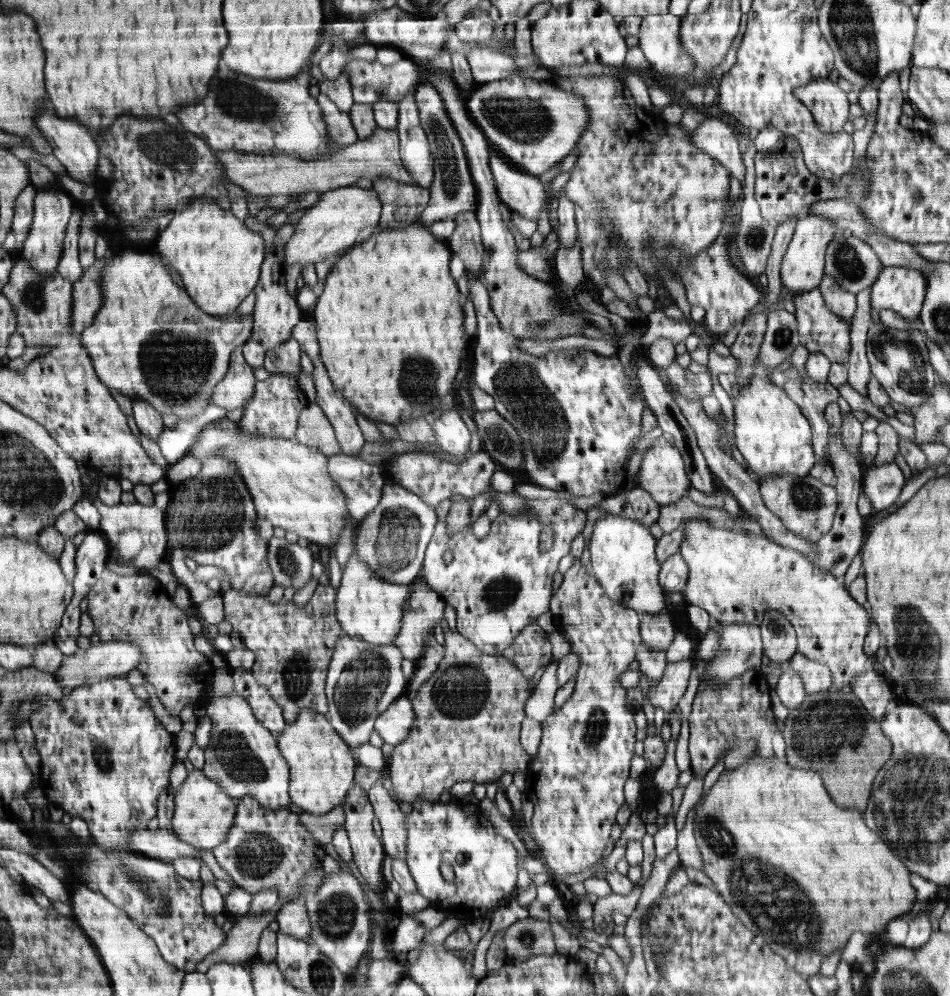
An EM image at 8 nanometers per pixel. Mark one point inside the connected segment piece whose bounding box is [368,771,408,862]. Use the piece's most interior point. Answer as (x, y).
(394, 835)

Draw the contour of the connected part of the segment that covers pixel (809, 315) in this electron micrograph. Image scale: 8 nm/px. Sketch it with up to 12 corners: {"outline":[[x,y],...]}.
{"outline":[[821,290],[798,292],[800,344],[847,364],[848,324],[826,308]]}

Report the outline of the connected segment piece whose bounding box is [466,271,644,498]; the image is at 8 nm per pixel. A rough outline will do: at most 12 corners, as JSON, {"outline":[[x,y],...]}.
{"outline":[[468,273],[474,382],[524,480],[608,498],[640,432],[616,354],[518,347]]}

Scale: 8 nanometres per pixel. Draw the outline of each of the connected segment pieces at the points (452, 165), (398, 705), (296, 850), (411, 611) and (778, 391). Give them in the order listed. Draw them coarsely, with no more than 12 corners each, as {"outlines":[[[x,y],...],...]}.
{"outlines":[[[416,84],[435,171],[424,227],[477,209],[464,145],[438,91]],[[405,695],[378,716],[375,730],[386,744],[408,738],[415,706]],[[234,798],[211,850],[238,887],[294,898],[323,844],[289,809]],[[423,572],[409,586],[395,646],[423,656],[430,629],[445,625],[446,604]],[[759,374],[733,392],[737,448],[758,479],[806,476],[809,420]]]}

